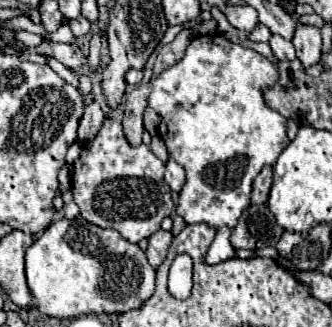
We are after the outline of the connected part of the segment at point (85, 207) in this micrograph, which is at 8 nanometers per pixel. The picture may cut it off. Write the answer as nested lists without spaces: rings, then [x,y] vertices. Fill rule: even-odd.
[[[106,117],[98,135],[84,149],[72,173],[72,195],[80,207],[80,215],[92,225],[120,231],[130,243],[138,243],[156,233],[162,219],[174,211],[172,191],[168,185],[162,185],[164,163],[150,147],[132,147],[124,137],[122,123],[114,117]]]

